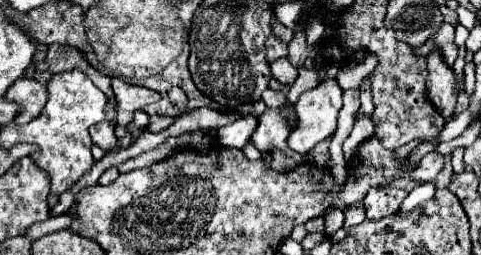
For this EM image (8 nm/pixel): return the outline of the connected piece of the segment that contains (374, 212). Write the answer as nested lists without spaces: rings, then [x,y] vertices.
[[[371,188],[367,196],[363,198],[365,216],[367,220],[381,220],[385,216],[391,216],[399,210],[403,204],[407,192],[395,190],[395,188]]]

